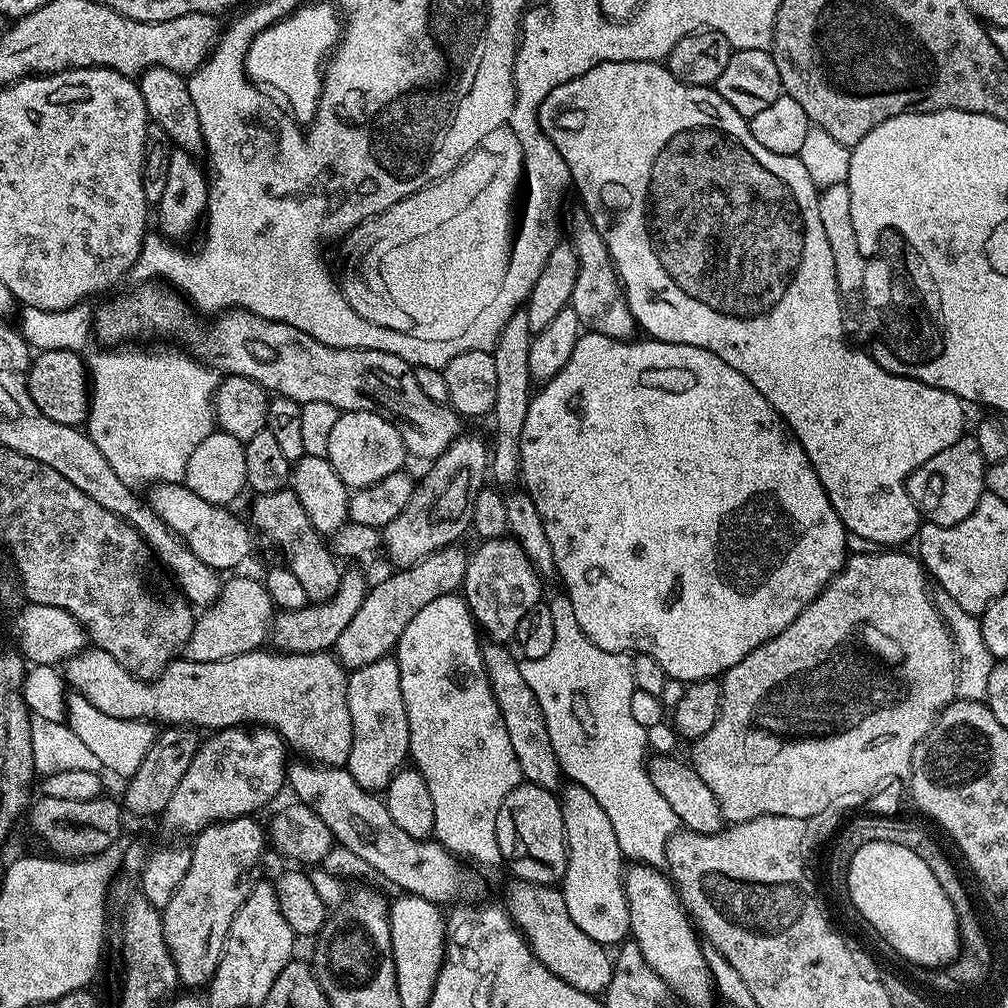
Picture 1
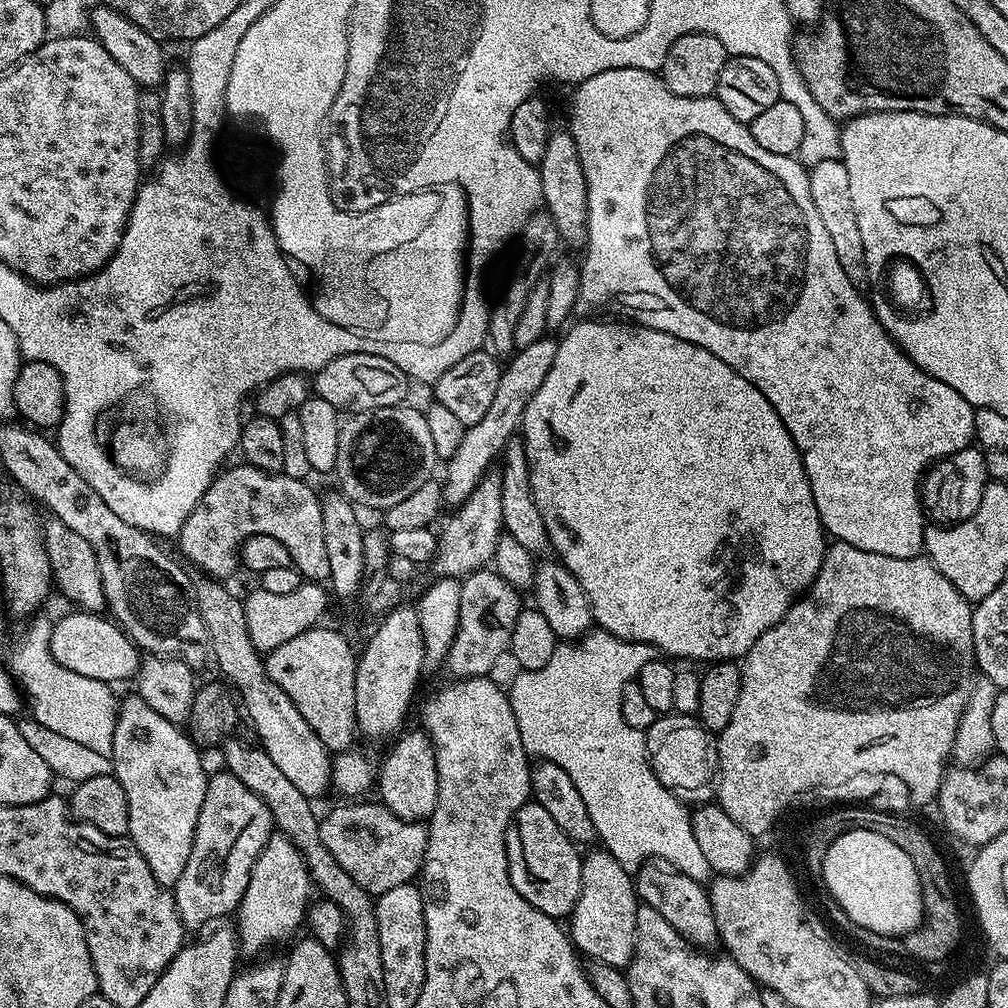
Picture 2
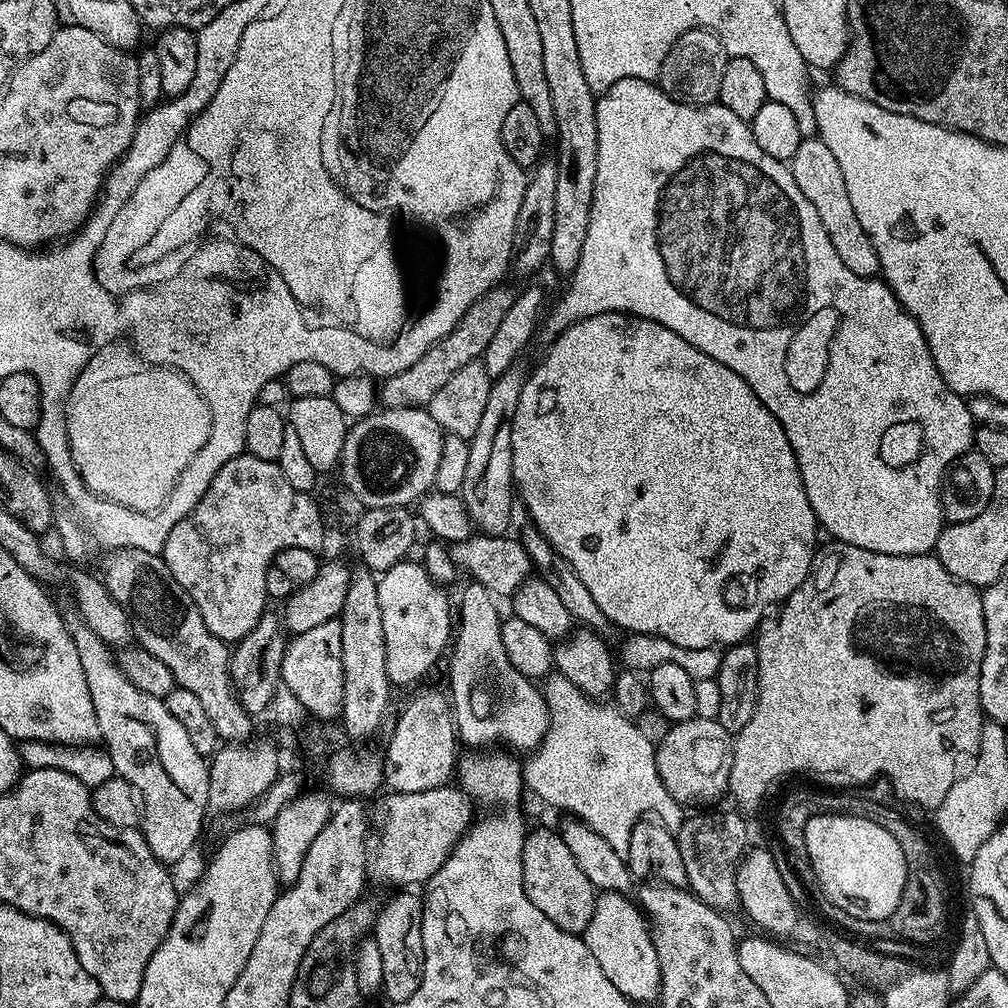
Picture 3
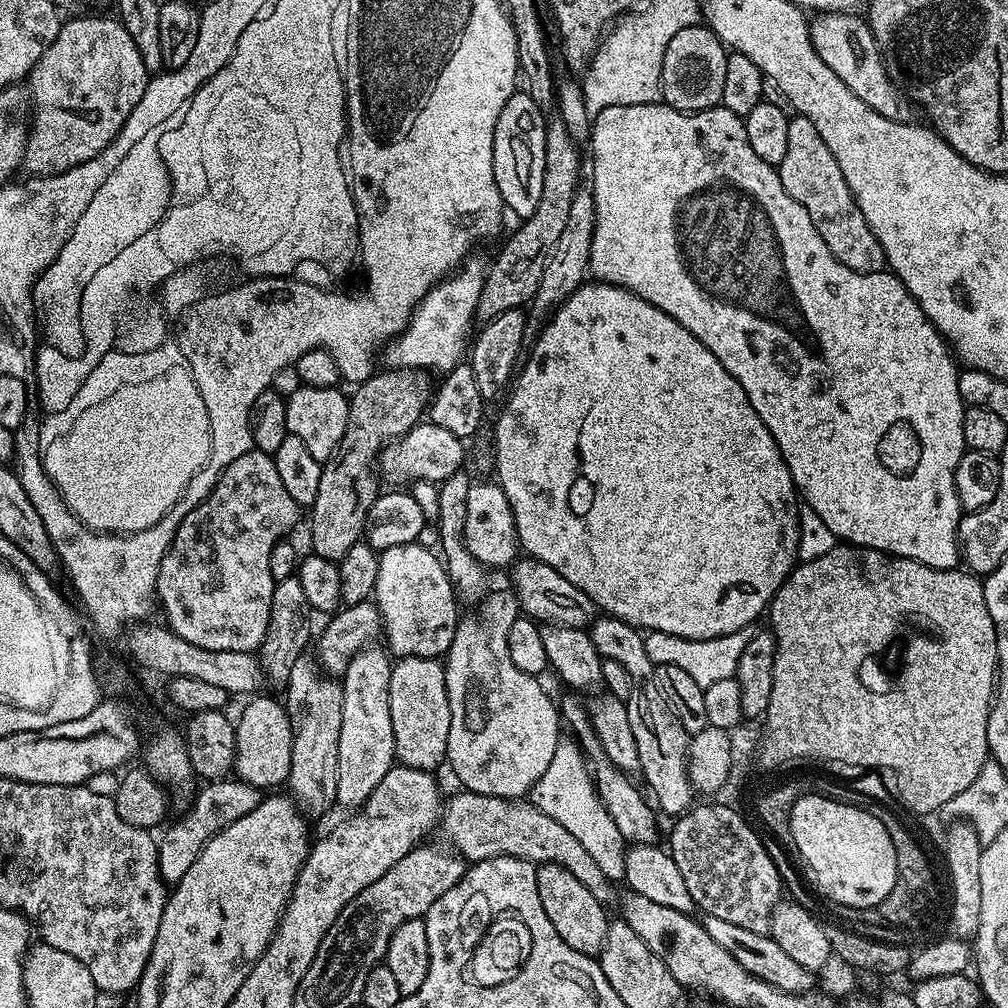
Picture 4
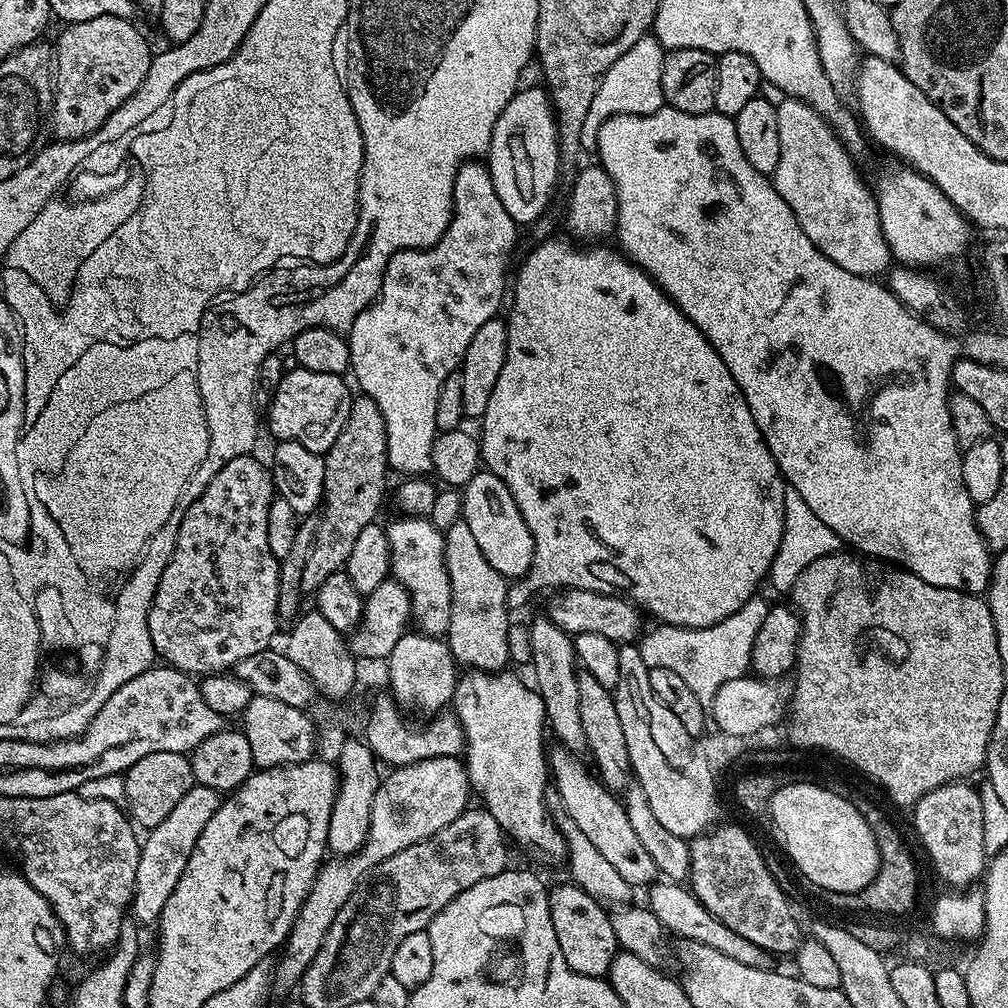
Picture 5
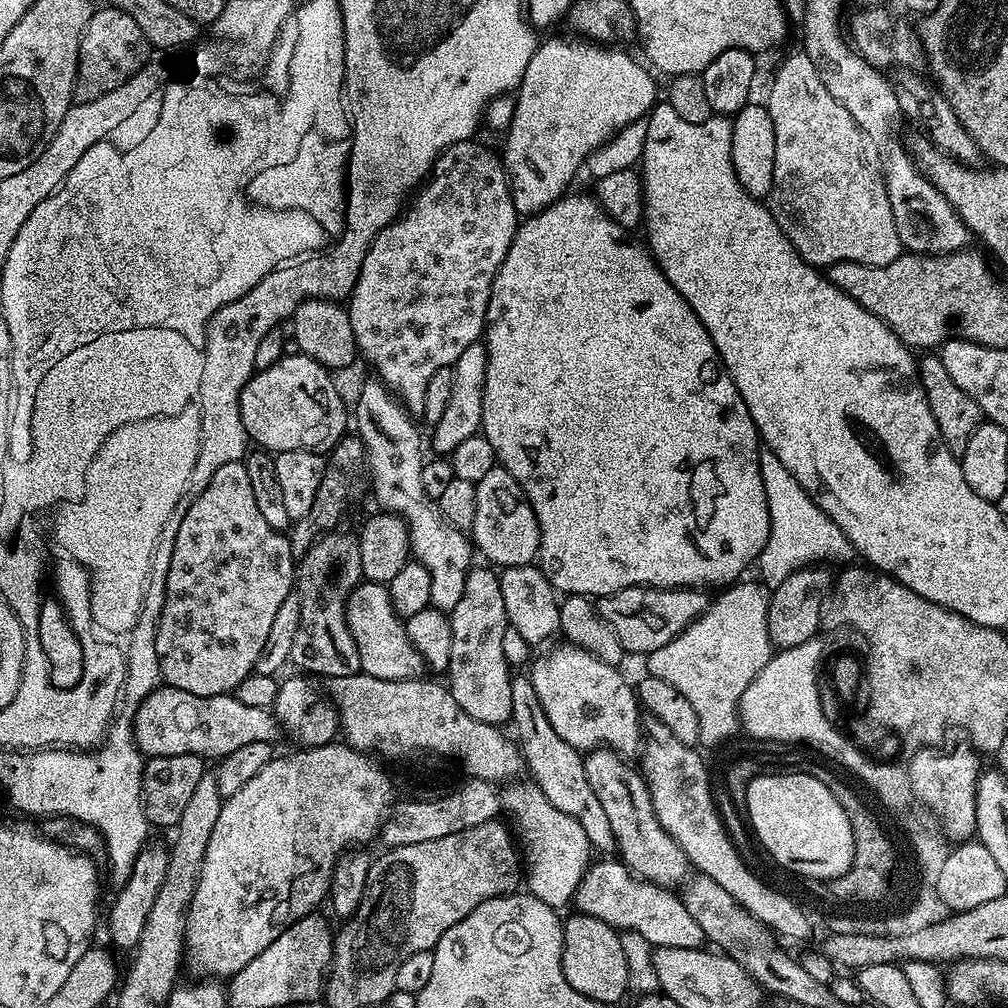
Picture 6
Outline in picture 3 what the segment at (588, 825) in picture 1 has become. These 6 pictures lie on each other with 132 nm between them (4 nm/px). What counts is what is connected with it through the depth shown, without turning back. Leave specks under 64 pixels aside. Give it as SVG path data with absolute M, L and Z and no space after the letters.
M600 892L582 939L590 954L594 954L598 966L602 966L602 974L618 986L627 1000L655 1001L660 994L658 954L654 950L650 925L643 911L628 899L623 892Z

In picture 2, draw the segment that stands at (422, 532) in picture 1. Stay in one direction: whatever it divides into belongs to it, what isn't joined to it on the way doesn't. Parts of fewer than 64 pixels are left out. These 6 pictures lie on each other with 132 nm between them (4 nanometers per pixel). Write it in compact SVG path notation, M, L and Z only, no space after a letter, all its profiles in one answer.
M541 338L530 346L513 351L510 359L503 365L498 394L494 394L493 404L480 421L465 427L462 442L458 442L458 450L454 450L454 454L446 462L445 468L448 469L444 472L442 484L442 500L445 505L459 506L466 498L470 498L474 486L478 486L480 479L497 463L509 440L517 435L518 429L523 425L524 411L530 398L538 394L538 386L546 382L546 374L550 374L550 366L554 366L557 341L548 339Z

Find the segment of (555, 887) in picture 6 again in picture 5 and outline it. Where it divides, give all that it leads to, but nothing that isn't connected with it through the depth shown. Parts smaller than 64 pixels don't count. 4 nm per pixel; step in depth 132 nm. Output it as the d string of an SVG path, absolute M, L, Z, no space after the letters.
M471 669L457 681L452 704L457 720L463 726L464 765L469 785L480 794L483 807L511 839L513 837L548 856L563 857L567 853L567 841L559 827L554 822L550 823L546 812L546 782L549 781L550 770L543 740L544 732L546 734L545 706L539 692L526 688L518 677L510 673L506 670Z

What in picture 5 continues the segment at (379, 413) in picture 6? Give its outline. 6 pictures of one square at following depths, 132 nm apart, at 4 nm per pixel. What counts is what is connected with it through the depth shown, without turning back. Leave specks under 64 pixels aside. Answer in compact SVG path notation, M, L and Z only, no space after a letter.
M410 516L399 519L392 525L389 523L386 528L392 551L391 575L410 594L411 623L425 636L447 637L450 626L450 578L446 574L444 561L444 533L436 529L428 518Z

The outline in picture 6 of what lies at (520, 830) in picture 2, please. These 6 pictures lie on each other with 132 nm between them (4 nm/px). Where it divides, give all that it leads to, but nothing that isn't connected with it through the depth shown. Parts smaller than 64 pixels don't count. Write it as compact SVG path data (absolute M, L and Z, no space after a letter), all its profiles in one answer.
M584 912L572 914L569 920L563 921L563 926L562 970L566 974L566 982L570 982L570 986L574 986L578 994L586 994L586 998L616 1006L630 992L626 954L622 951L620 941L621 933L602 918L587 916Z

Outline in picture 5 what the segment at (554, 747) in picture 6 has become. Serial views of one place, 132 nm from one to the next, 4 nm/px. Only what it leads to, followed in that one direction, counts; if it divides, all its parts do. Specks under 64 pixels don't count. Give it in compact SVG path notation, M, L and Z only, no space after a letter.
M556 746L550 752L550 776L554 782L556 779L556 792L568 811L565 812L567 817L586 834L586 838L590 838L590 842L594 842L598 854L602 854L602 858L606 858L606 862L610 862L610 866L614 866L614 870L618 870L618 874L622 874L628 884L651 885L658 876L654 858L650 856L646 846L642 846L638 834L634 834L634 826L630 826L630 818L623 803L608 791L590 771L589 765L584 765L580 759L577 753L570 752L563 746Z

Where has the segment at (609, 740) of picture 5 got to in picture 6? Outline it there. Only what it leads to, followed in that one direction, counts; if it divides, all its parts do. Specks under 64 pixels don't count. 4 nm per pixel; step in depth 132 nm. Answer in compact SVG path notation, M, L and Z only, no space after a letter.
M603 746L593 748L584 756L584 769L590 788L594 794L598 794L598 800L602 802L606 818L610 818L610 826L614 830L615 851L623 864L640 879L661 884L663 888L683 885L690 872L688 855L666 832L662 822L658 822L647 780L624 760L627 759L616 749Z

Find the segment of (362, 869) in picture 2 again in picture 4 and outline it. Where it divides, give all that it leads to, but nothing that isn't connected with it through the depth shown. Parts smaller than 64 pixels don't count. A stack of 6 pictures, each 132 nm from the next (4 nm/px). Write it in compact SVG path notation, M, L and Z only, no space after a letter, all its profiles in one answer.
M465 790L458 792L457 796L452 796L449 800L447 797L438 828L439 831L444 831L445 838L449 840L447 843L463 856L465 861L513 856L519 860L529 860L537 866L557 864L570 870L570 874L574 874L574 878L578 878L578 882L582 882L582 886L586 886L586 890L590 890L590 894L594 894L600 904L611 905L611 900L613 903L613 881L608 880L606 874L602 874L601 868L596 865L594 858L590 858L590 853L584 849L582 842L578 842L578 838L574 838L574 834L570 834L566 826L554 822L550 814L542 814L542 810L538 810L524 798L492 797Z

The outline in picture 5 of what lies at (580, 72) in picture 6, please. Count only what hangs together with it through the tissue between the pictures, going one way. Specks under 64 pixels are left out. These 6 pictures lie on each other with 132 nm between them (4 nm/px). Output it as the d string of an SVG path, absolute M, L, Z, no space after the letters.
M543 87L521 89L512 96L492 131L490 149L493 152L496 152L496 144L532 144L532 152L528 152L528 212L524 212L524 204L520 204L520 216L513 221L520 226L535 223L545 213L556 176L560 174L555 112Z

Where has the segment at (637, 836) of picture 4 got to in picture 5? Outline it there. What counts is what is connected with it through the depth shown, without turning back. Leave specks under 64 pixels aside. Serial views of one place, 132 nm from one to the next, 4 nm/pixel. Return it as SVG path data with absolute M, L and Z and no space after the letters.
M540 614L536 621L528 624L532 663L530 671L536 679L534 688L539 692L545 706L547 727L556 734L559 743L568 751L577 754L587 749L588 742L582 726L582 709L578 702L578 661L576 645L569 633L563 632L547 615Z

